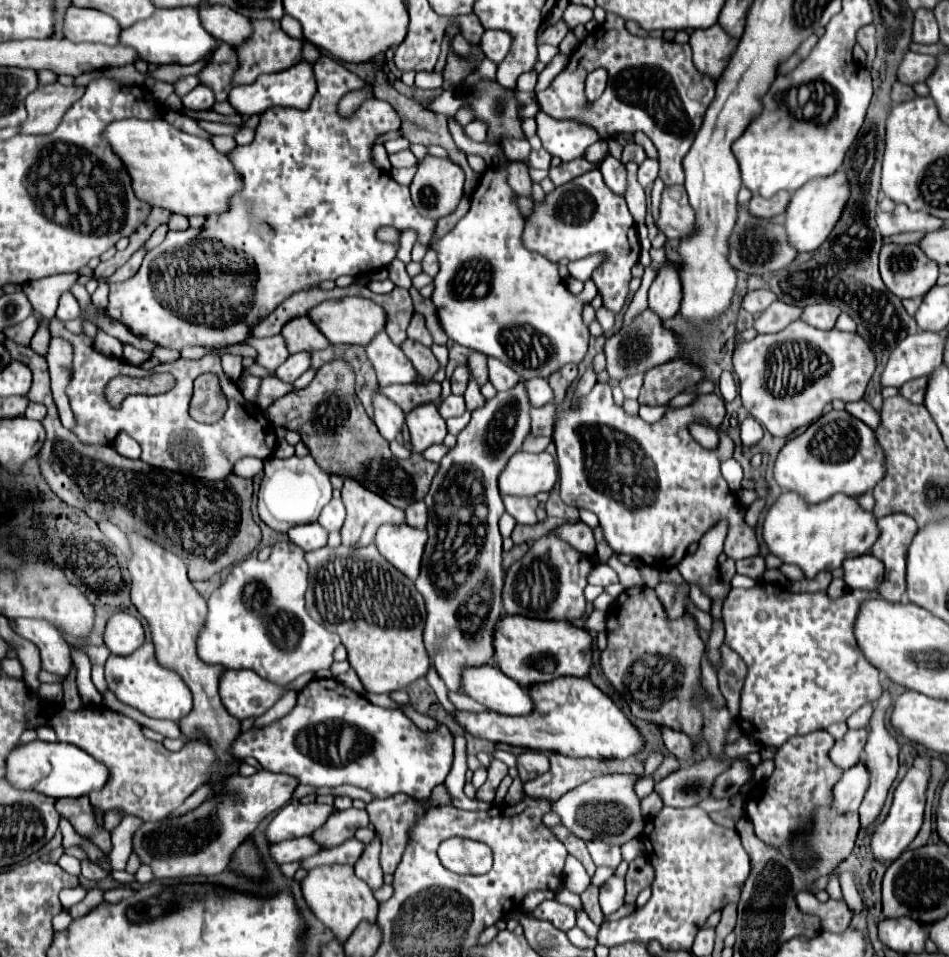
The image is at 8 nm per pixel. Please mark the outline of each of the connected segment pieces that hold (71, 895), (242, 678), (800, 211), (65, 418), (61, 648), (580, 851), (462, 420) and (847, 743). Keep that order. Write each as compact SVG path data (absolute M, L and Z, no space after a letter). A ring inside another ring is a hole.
M77 886L75 888L71 888L71 890L67 890L67 892L61 892L61 904L65 906L65 908L71 908L73 904L77 904L77 902L81 902L83 898L85 898L85 894L87 894L87 890L82 888L81 886Z
M227 670L221 676L219 694L223 706L235 718L249 718L267 712L281 698L281 686L267 682L251 670Z
M837 170L827 178L809 180L803 188L799 188L793 194L787 206L785 228L787 228L789 242L799 252L813 252L827 240L827 236L831 234L831 228L835 228L835 224L839 222L839 216L843 214L843 204L847 204L847 192L851 192L851 188L847 188L847 178L843 176L843 170Z
M51 338L49 354L47 354L47 364L51 372L51 390L65 428L71 428L75 424L67 394L65 394L65 388L71 380L71 360L73 360L73 346L63 338Z
M19 618L19 620L9 620L11 628L31 640L33 644L39 646L41 650L41 670L47 670L51 674L57 674L61 678L67 678L71 672L71 652L59 630L55 630L49 622L45 620L29 620L29 618Z
M555 826L555 828L551 828L551 830L553 830L553 834L565 844L567 852L569 852L571 856L575 856L575 858L585 866L587 874L593 876L593 874L595 874L595 864L593 864L589 852L587 852L587 844L585 844L581 838L573 836L565 826Z
M465 412L463 416L457 416L457 418L449 418L447 420L447 428L449 428L449 434L453 434L453 436L457 436L465 426L467 426L467 422L469 422L469 418L471 418L471 414L469 412Z
M867 726L859 730L847 730L847 734L841 740L837 740L835 746L831 748L829 758L843 770L847 770L859 762L865 742L867 742Z

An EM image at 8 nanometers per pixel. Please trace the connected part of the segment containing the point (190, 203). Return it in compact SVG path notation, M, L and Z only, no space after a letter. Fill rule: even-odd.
M163 118L115 120L107 126L107 142L131 172L131 184L139 200L183 216L213 214L227 210L229 198L241 190L241 176L229 158L213 148L209 138L185 134Z

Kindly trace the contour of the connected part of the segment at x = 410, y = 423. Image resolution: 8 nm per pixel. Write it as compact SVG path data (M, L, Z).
M435 404L417 406L407 414L407 428L411 436L411 452L421 454L433 444L441 444L447 436L445 420L439 416Z

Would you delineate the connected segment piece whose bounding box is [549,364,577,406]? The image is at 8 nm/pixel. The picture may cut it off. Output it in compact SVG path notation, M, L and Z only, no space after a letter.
M567 364L567 366L565 366L565 368L561 368L559 372L551 374L549 384L551 384L551 388L553 388L553 394L555 394L553 402L555 402L557 406L565 404L567 390L569 390L569 386L573 384L573 380L575 380L575 378L577 378L577 366L575 366L575 364Z

